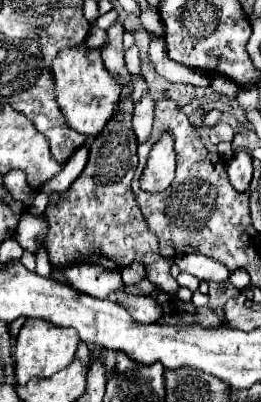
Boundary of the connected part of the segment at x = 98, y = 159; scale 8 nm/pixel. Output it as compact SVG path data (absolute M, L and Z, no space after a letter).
M117 21L107 31L107 43L101 47L105 69L119 77L123 91L119 99L119 109L107 121L103 131L89 141L89 161L77 181L61 195L59 203L47 207L45 217L49 221L49 233L45 239L49 261L53 265L75 265L75 263L93 263L101 265L107 271L121 271L133 261L147 265L147 277L161 291L175 295L179 291L177 281L171 277L169 269L171 259L159 255L157 235L145 229L145 219L137 209L137 201L131 191L131 179L137 167L137 137L131 127L133 119L133 99L131 99L131 81L133 75L125 67L125 49L123 49L123 25Z

